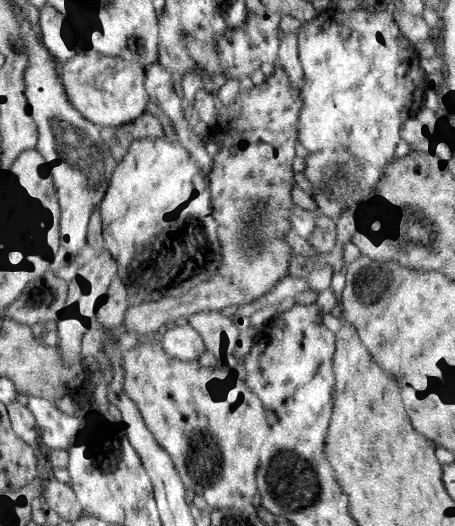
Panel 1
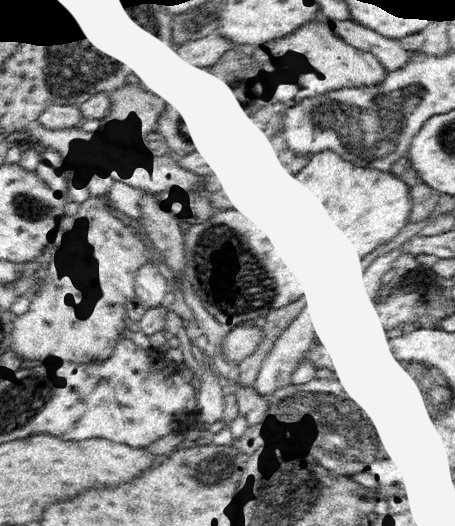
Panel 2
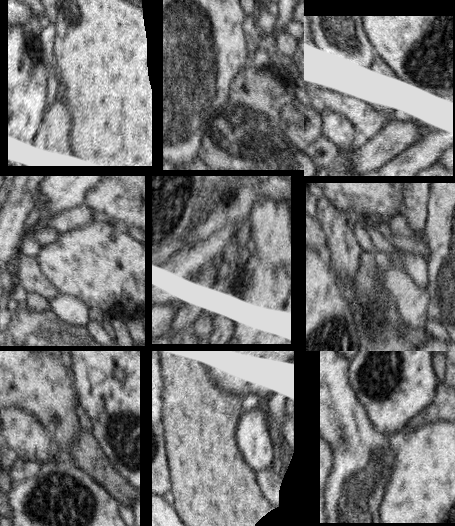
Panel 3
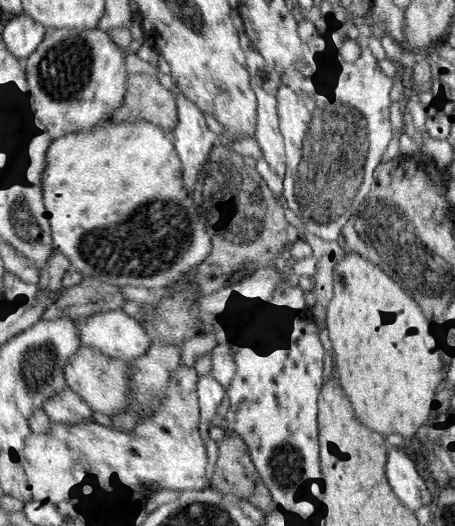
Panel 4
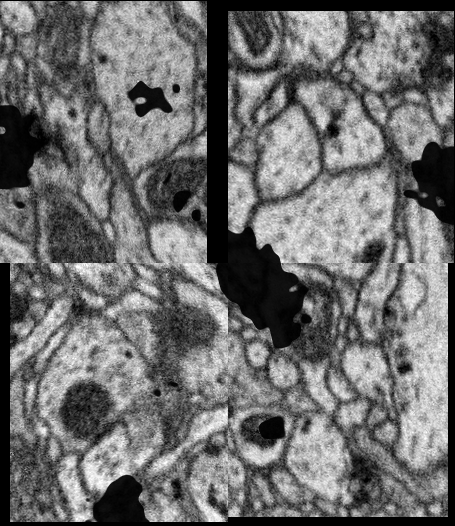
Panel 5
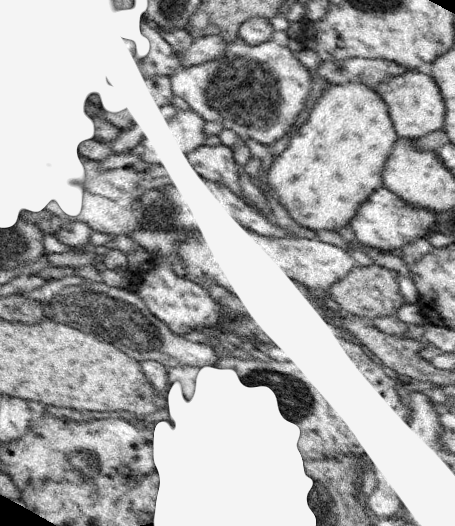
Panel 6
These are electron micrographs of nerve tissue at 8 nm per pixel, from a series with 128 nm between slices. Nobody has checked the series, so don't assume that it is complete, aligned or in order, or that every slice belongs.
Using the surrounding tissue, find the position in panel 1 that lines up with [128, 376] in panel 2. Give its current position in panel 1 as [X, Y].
[276, 376]

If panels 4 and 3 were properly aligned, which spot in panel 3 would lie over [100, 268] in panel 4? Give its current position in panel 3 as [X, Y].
[428, 83]

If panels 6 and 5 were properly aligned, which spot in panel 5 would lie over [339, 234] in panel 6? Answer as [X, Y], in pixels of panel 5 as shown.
[384, 190]

